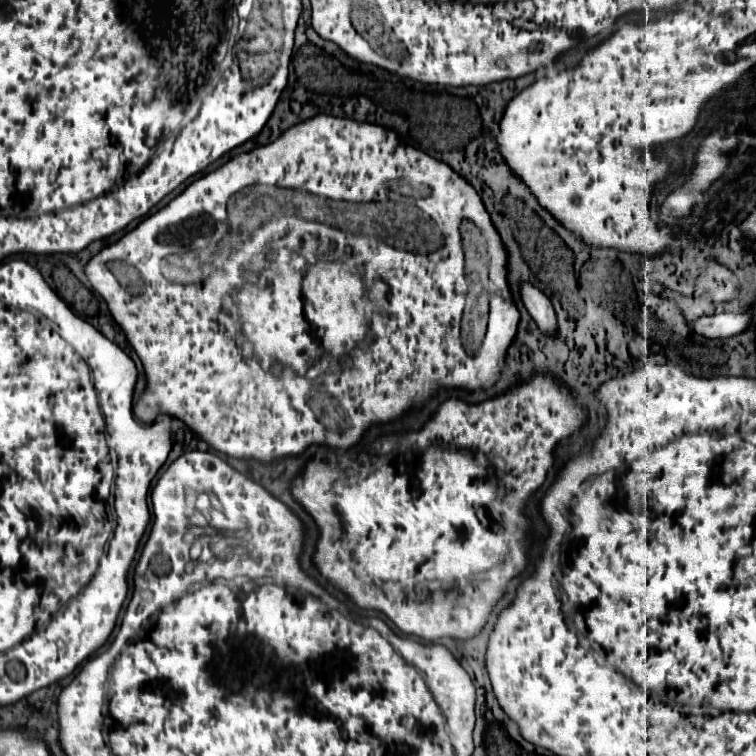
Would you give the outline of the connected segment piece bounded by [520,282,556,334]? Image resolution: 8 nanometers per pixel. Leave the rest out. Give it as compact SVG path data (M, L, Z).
M520 282L520 296L522 296L526 310L536 320L536 324L546 334L554 332L556 330L556 314L554 314L550 300L546 298L546 294L542 290L534 288L530 282Z

